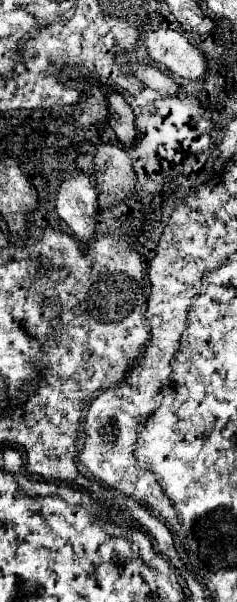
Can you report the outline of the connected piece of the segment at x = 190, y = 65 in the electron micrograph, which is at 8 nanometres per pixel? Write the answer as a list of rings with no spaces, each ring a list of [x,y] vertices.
[[[157,30],[143,40],[147,54],[167,66],[175,76],[189,80],[203,80],[207,74],[207,62],[203,50],[195,48],[185,34],[175,30]]]

